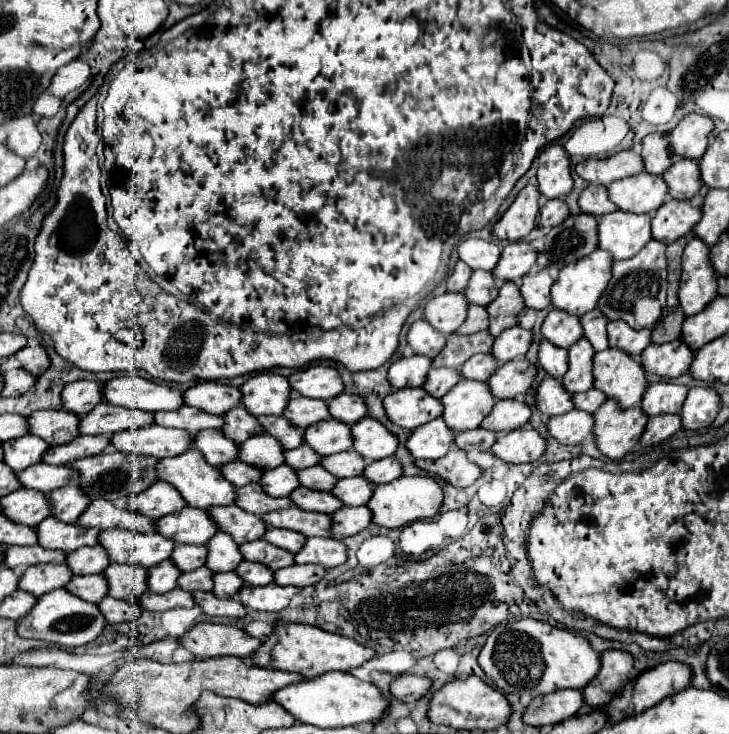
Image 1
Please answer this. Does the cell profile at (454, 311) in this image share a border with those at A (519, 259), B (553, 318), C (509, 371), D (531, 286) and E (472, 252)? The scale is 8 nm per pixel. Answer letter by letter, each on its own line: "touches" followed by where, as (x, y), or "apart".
A: apart
B: apart
C: apart
D: apart
E: apart

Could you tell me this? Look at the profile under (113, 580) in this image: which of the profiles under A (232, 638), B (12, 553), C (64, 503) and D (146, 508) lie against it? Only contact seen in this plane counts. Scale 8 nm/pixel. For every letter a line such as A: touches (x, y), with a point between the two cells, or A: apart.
A: apart
B: apart
C: apart
D: apart

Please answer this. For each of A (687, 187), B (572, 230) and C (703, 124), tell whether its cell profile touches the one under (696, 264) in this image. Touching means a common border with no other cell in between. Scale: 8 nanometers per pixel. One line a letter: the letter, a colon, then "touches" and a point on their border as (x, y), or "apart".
A: apart
B: apart
C: apart

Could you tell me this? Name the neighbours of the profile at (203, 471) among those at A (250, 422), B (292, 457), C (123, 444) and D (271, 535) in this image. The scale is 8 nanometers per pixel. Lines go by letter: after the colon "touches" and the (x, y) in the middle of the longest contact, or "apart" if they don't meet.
A: apart
B: apart
C: touches (176, 454)
D: apart

